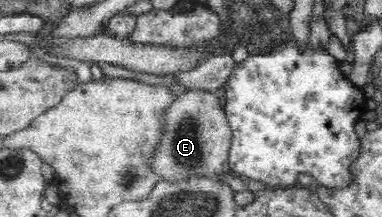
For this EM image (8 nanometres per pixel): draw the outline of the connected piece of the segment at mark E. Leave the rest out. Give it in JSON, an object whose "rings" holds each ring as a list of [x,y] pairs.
{"rings":[[[189,89],[178,96],[179,101],[167,109],[167,129],[162,129],[163,141],[159,141],[159,153],[155,153],[155,161],[151,161],[151,169],[155,169],[159,180],[185,181],[189,177],[217,178],[225,182],[227,174],[223,165],[227,161],[232,145],[232,129],[224,113],[222,102],[215,97],[215,92],[203,89]]]}

